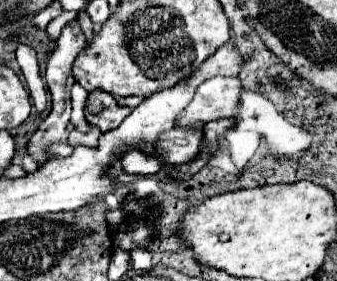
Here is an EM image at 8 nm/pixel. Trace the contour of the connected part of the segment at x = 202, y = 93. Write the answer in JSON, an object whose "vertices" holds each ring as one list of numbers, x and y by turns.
{"vertices":[[222,78,206,80,194,100,188,104,182,118,178,118,178,126,188,128,192,124,208,124,212,120,224,120,238,114,242,94,240,78]]}

